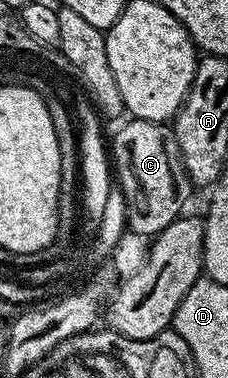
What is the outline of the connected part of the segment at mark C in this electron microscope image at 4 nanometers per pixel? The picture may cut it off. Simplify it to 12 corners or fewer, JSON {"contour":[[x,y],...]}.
{"contour":[[129,119],[111,141],[128,232],[152,239],[191,186],[168,124]]}

